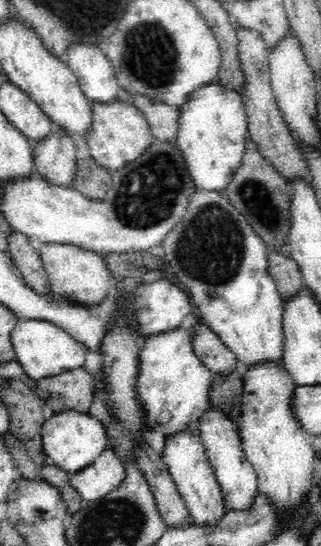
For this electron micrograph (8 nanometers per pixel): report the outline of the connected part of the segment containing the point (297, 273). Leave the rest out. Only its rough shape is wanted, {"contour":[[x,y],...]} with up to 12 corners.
{"contour":[[286,251],[269,252],[268,273],[284,301],[305,287]]}

